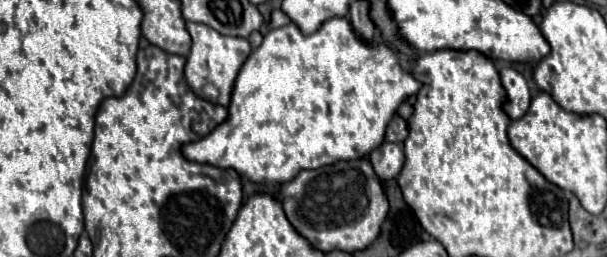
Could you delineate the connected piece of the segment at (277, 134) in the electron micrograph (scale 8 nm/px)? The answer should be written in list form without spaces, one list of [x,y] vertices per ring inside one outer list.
[[[333,17],[311,35],[289,23],[271,29],[241,67],[229,105],[229,119],[201,141],[185,145],[183,153],[195,163],[231,167],[255,183],[287,183],[299,169],[319,169],[335,161],[367,157],[385,141],[387,125],[399,105],[419,89],[421,83],[401,69],[399,55],[383,43],[361,39],[347,17]]]

